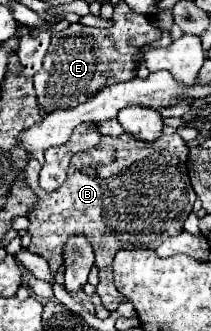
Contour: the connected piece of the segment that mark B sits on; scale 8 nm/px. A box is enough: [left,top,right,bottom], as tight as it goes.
[24,134,195,310]

